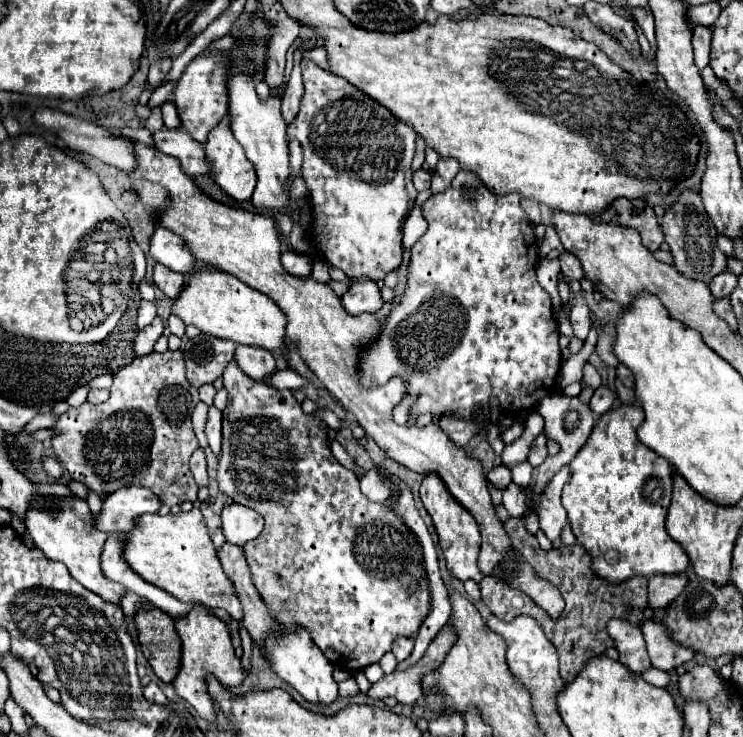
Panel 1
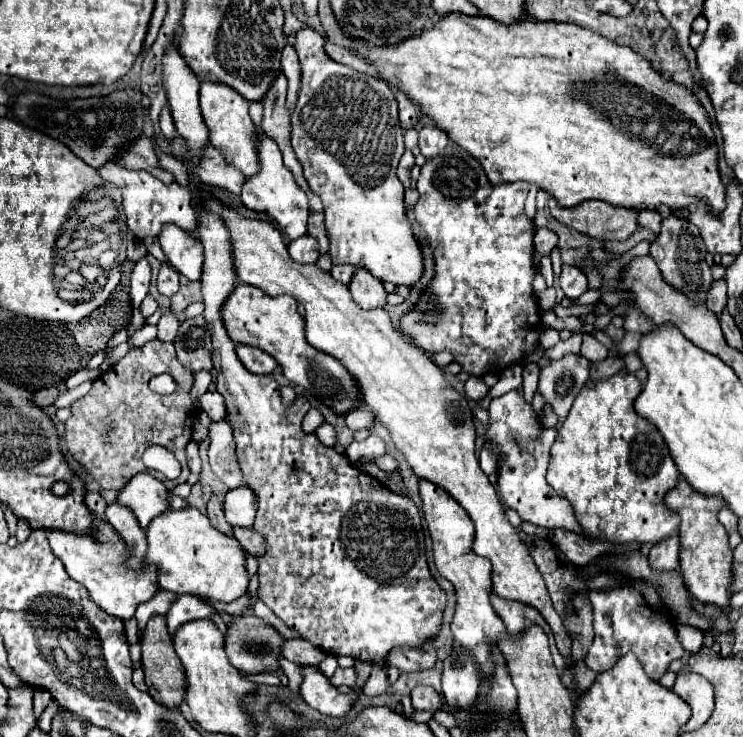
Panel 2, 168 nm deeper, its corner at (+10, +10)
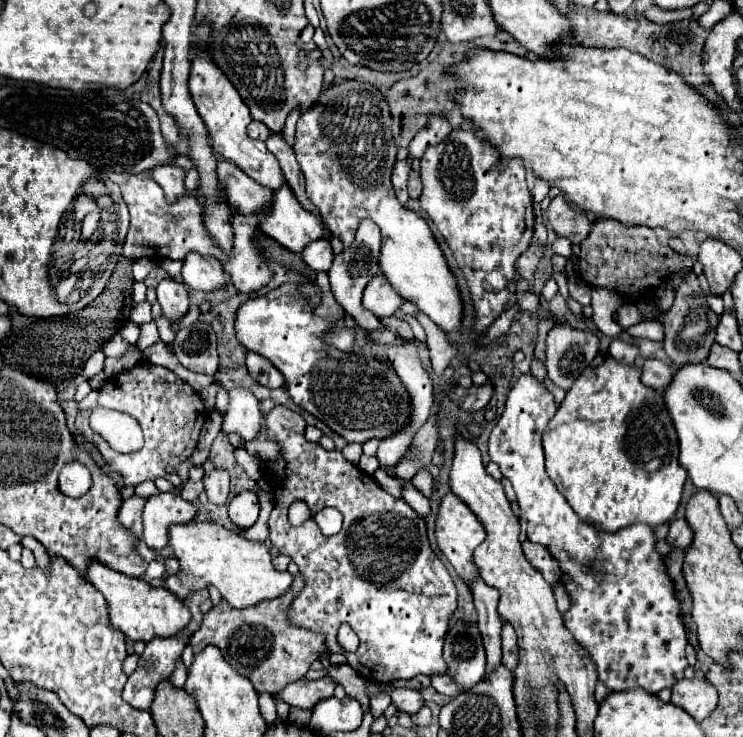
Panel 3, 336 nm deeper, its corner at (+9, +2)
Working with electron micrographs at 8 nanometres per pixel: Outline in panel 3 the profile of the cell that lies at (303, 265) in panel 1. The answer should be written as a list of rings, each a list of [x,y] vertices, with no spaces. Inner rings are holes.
[[[318,239],[318,241],[310,243],[302,251],[302,259],[314,271],[328,271],[330,265],[332,265],[332,261],[334,261],[334,253],[332,253],[330,241],[328,239]]]

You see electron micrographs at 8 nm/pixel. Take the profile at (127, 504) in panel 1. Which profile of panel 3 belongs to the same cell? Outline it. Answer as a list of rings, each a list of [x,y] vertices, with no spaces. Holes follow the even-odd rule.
[[[160,493],[156,497],[150,497],[148,503],[146,503],[146,509],[144,509],[144,535],[148,537],[148,547],[150,549],[164,549],[168,545],[168,529],[170,525],[176,525],[176,523],[188,523],[196,517],[198,509],[190,503],[190,501],[184,501],[182,497],[174,495],[174,493]]]

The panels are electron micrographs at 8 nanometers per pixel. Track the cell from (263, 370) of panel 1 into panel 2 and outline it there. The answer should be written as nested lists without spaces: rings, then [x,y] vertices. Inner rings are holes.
[[[237,345],[235,349],[237,349],[237,357],[241,359],[241,363],[243,363],[251,373],[269,375],[269,373],[273,373],[273,369],[277,367],[277,361],[275,361],[269,353],[261,351],[261,349],[257,349],[257,347]]]

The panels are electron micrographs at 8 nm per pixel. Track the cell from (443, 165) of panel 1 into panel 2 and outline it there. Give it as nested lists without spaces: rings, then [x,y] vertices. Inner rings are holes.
[[[427,123],[421,127],[419,131],[419,149],[421,149],[421,155],[425,155],[425,159],[433,159],[437,157],[445,147],[447,147],[449,139],[447,135],[437,129],[435,125]]]

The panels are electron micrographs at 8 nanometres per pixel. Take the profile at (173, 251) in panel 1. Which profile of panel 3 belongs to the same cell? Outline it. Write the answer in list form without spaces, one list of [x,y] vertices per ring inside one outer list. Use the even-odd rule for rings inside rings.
[[[200,253],[186,255],[182,267],[182,279],[184,285],[202,291],[224,289],[226,285],[230,285],[230,275],[224,271],[222,263],[210,255]]]

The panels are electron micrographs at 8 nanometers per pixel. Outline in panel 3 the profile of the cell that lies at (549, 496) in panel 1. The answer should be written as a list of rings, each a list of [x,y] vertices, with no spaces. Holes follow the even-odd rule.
[[[524,373],[520,375],[520,379],[516,381],[516,385],[512,387],[510,395],[508,395],[508,401],[506,401],[506,407],[504,407],[504,413],[498,421],[498,425],[492,429],[490,433],[490,459],[500,467],[502,475],[506,479],[510,479],[514,491],[516,491],[516,497],[518,497],[518,505],[520,505],[520,515],[528,521],[528,541],[532,543],[540,543],[548,549],[548,553],[560,563],[560,571],[562,571],[562,583],[568,591],[568,597],[570,597],[570,609],[562,615],[564,619],[564,625],[566,629],[574,635],[576,641],[580,641],[584,645],[584,649],[588,649],[588,653],[592,655],[592,659],[596,661],[598,665],[598,679],[610,689],[610,691],[626,691],[626,689],[636,689],[636,687],[642,687],[644,691],[648,693],[660,693],[662,689],[670,689],[676,681],[680,681],[684,677],[684,669],[688,667],[688,661],[686,661],[686,655],[684,655],[684,649],[688,645],[688,639],[686,639],[686,629],[684,629],[684,621],[682,621],[682,611],[680,611],[680,601],[676,597],[676,591],[674,591],[674,585],[666,573],[666,557],[660,555],[654,545],[656,545],[656,531],[654,527],[650,525],[632,525],[630,529],[622,529],[622,531],[616,531],[616,533],[602,533],[598,529],[594,529],[594,525],[588,525],[584,523],[576,513],[574,509],[570,507],[570,503],[564,499],[564,495],[556,489],[556,485],[552,483],[552,479],[546,475],[546,469],[544,469],[544,449],[542,449],[542,433],[550,421],[550,415],[558,409],[556,401],[554,401],[554,395],[546,389],[544,383],[540,383],[532,373]]]

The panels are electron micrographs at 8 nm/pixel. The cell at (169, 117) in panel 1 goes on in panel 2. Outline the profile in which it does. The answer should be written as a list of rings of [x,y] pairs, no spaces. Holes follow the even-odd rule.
[[[167,105],[161,109],[161,115],[159,115],[159,127],[161,127],[161,133],[163,133],[165,137],[175,137],[175,135],[177,135],[175,125],[173,125],[173,119],[171,119],[171,111],[169,111]]]

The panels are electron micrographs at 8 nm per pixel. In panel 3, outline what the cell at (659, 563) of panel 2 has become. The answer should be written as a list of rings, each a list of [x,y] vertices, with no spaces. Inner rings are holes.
[[[684,517],[672,521],[670,531],[668,531],[668,543],[672,545],[672,549],[688,549],[692,543],[692,537],[694,533]]]

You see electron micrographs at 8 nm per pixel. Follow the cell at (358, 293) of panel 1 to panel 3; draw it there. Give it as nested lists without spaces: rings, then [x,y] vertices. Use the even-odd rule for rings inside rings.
[[[382,273],[366,285],[362,301],[364,301],[364,307],[374,311],[378,317],[394,315],[400,309],[400,305],[404,303],[404,299],[394,291],[390,281]]]

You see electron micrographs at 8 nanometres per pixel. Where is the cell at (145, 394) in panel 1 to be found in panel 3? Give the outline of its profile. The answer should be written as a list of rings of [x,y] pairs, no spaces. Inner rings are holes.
[[[140,363],[130,371],[122,371],[114,377],[110,377],[100,389],[98,405],[132,415],[134,419],[138,419],[138,423],[144,431],[144,447],[136,453],[124,455],[124,453],[114,451],[104,437],[100,437],[98,433],[94,433],[90,429],[90,425],[88,425],[90,411],[82,411],[76,417],[76,427],[80,429],[80,433],[84,433],[86,439],[90,439],[98,445],[98,449],[102,451],[104,459],[108,461],[110,469],[124,475],[126,485],[138,485],[146,479],[154,481],[156,477],[164,477],[172,485],[182,485],[182,479],[178,475],[168,475],[166,467],[180,465],[192,457],[192,451],[196,449],[196,443],[198,443],[200,429],[206,421],[204,419],[206,407],[204,407],[200,395],[196,395],[196,391],[186,381],[182,381],[176,373],[172,373],[164,367],[158,367],[152,363]]]

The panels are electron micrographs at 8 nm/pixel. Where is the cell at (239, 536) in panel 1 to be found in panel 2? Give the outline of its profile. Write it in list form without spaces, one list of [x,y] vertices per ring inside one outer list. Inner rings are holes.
[[[249,487],[231,489],[223,501],[225,519],[231,527],[251,527],[255,521],[257,499]]]

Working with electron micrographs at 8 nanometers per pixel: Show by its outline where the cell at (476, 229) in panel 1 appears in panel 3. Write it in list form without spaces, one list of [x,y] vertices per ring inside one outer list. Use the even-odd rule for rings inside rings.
[[[452,129],[450,135],[434,147],[428,147],[424,157],[420,159],[420,177],[424,183],[424,191],[420,195],[422,211],[434,221],[434,225],[444,235],[450,245],[458,267],[462,269],[472,299],[476,303],[476,331],[488,329],[498,315],[504,311],[506,301],[510,299],[510,283],[518,277],[514,269],[514,261],[522,251],[528,249],[530,239],[534,235],[534,211],[532,211],[532,195],[526,187],[526,167],[522,159],[502,159],[498,149],[476,135],[472,129]]]

